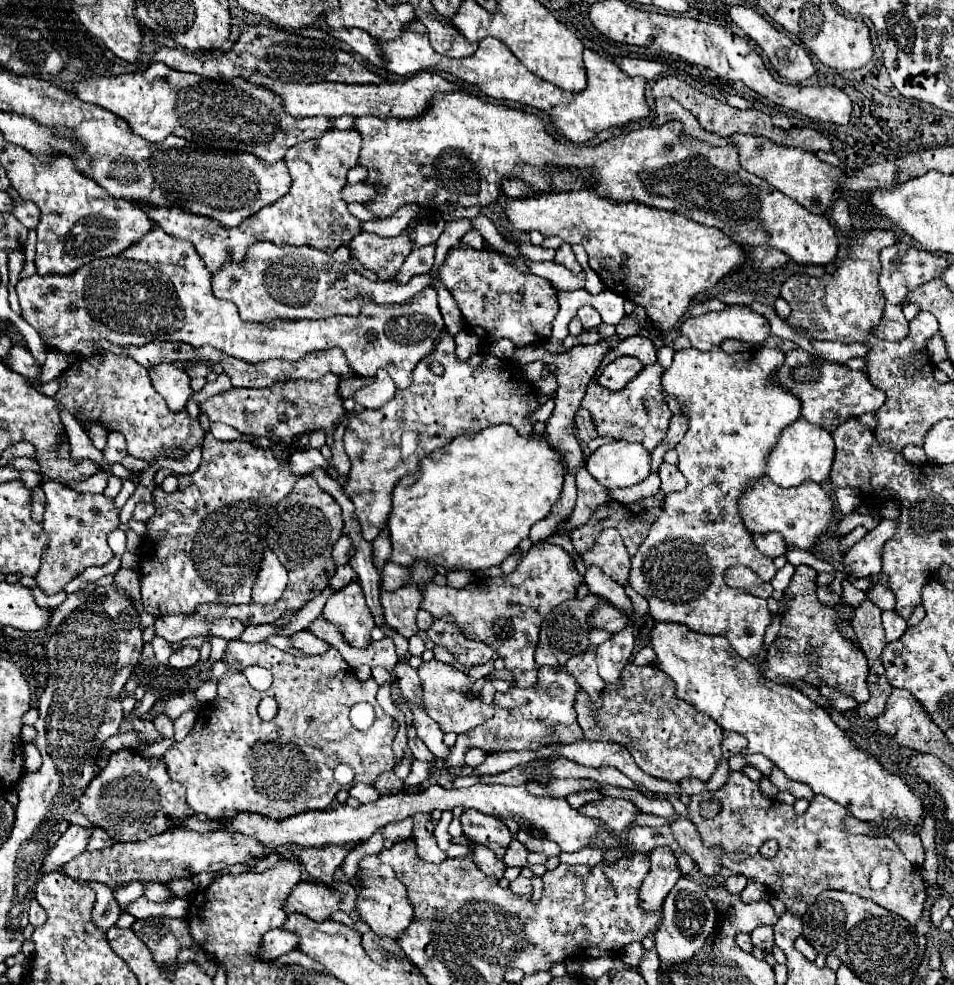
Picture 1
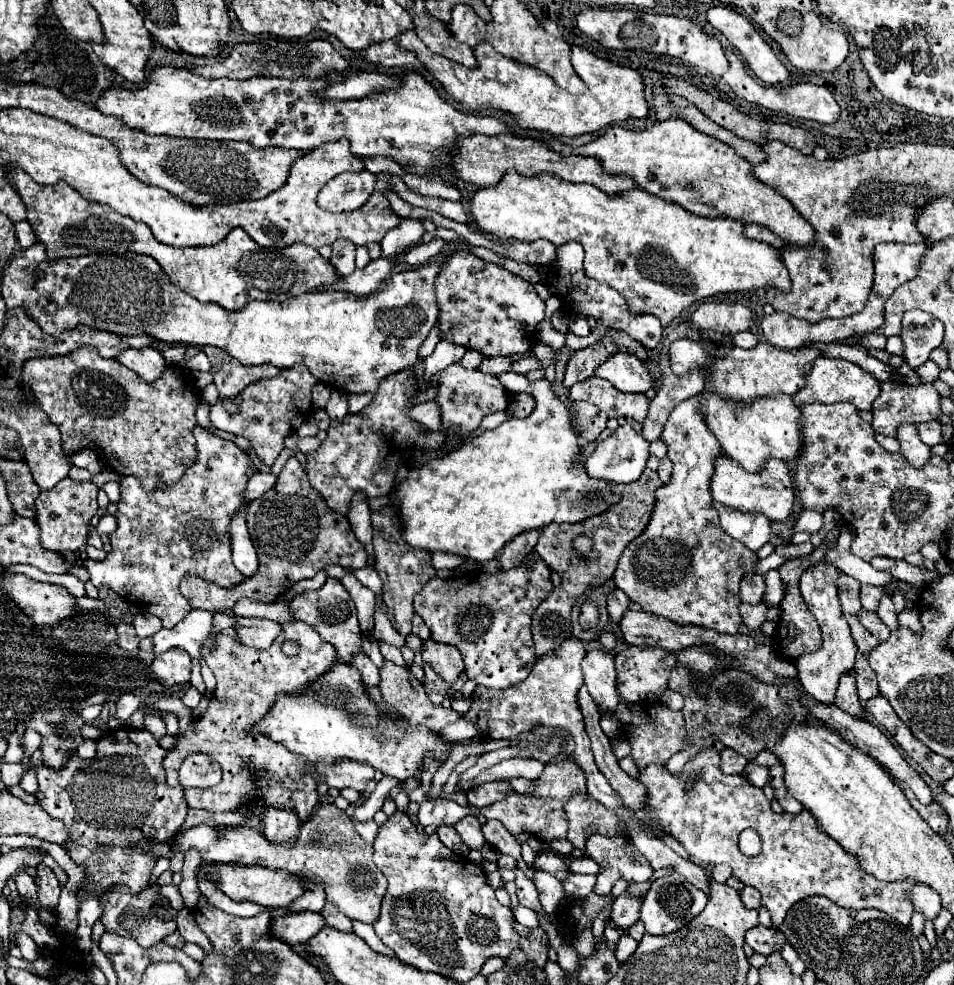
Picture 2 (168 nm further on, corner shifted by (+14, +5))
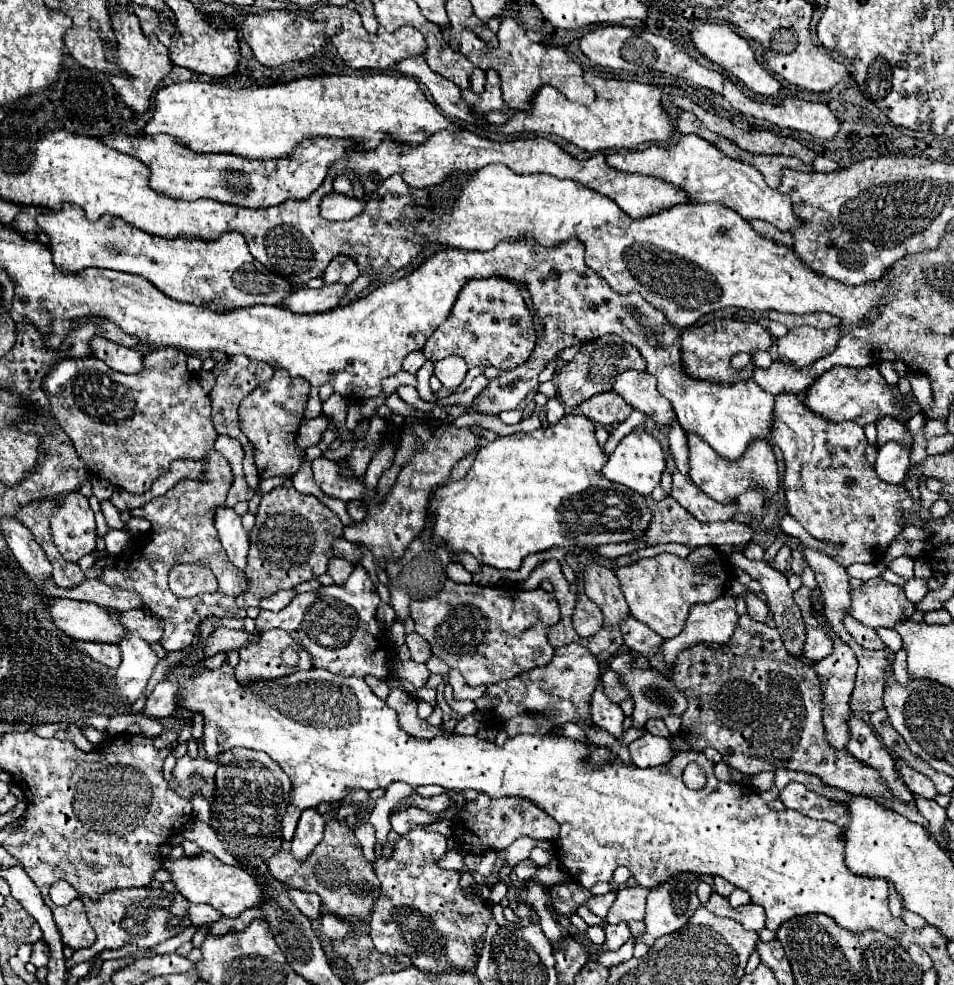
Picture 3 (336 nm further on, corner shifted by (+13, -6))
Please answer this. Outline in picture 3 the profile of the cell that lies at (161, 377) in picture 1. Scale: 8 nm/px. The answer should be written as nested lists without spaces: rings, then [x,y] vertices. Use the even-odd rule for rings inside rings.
[[[95,338],[91,344],[93,356],[103,360],[109,368],[123,374],[139,374],[143,370],[143,354],[135,348],[115,344],[107,338]]]

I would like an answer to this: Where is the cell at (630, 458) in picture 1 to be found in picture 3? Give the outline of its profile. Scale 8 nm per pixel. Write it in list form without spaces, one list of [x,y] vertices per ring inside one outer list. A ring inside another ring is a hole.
[[[633,430],[631,434],[627,434],[619,446],[615,448],[615,452],[609,456],[607,464],[603,466],[601,474],[621,486],[631,488],[637,494],[649,496],[653,492],[653,488],[661,482],[661,472],[665,470],[665,454],[661,450],[661,444],[647,432],[643,430]]]

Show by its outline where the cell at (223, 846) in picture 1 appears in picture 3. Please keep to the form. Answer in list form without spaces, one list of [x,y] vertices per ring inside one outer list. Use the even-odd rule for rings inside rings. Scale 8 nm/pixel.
[[[331,818],[325,824],[323,840],[305,860],[297,860],[291,850],[281,848],[277,856],[273,854],[271,858],[267,858],[265,864],[271,876],[285,882],[287,886],[301,892],[315,892],[321,898],[321,908],[337,918],[369,918],[381,892],[379,878],[375,876],[373,866],[363,856],[353,830],[339,818]]]

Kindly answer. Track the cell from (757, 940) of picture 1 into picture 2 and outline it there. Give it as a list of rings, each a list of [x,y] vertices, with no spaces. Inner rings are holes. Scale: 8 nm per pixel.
[[[754,927],[746,933],[746,943],[756,951],[756,953],[762,953],[762,955],[770,955],[774,951],[782,951],[786,939],[780,931],[776,929],[768,929],[768,927]]]

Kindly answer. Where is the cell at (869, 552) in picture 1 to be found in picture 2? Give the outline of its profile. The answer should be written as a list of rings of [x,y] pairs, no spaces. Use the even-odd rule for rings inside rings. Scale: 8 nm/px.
[[[814,565],[812,569],[808,567],[804,571],[804,575],[800,577],[800,589],[802,589],[802,597],[808,605],[808,609],[814,613],[814,617],[818,619],[818,625],[822,629],[822,649],[810,653],[810,655],[800,655],[796,659],[796,669],[798,669],[798,679],[802,683],[802,687],[816,697],[816,701],[824,703],[824,705],[832,705],[834,703],[834,693],[838,687],[840,677],[850,671],[854,667],[854,657],[856,657],[856,643],[850,635],[850,627],[846,623],[846,619],[842,619],[842,611],[840,611],[840,601],[838,601],[838,589],[836,589],[836,579],[838,579],[838,569],[834,565]]]

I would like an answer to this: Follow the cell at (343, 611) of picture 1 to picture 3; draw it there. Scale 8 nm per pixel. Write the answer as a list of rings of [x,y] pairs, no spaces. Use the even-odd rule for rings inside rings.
[[[357,564],[343,586],[331,584],[321,586],[317,592],[297,594],[281,612],[261,610],[255,624],[257,630],[287,630],[313,656],[315,668],[327,668],[339,676],[363,678],[371,674],[375,678],[388,679],[388,655],[385,652],[390,651],[380,646],[382,632],[387,632],[377,626],[375,620],[375,610],[379,602],[381,600],[377,588],[371,582],[367,570]]]

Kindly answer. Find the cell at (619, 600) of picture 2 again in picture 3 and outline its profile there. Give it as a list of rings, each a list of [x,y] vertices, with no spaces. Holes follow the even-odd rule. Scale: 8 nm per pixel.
[[[627,616],[627,620],[621,622],[621,634],[625,640],[625,646],[635,650],[635,652],[645,652],[645,656],[649,656],[649,660],[653,660],[653,664],[657,664],[657,646],[661,644],[661,636],[657,636],[657,632],[653,632],[649,626],[645,626],[643,622],[639,622],[633,616]]]

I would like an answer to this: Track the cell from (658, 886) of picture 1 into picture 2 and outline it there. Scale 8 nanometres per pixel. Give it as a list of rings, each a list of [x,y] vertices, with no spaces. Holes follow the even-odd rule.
[[[624,891],[612,905],[612,921],[616,923],[618,929],[628,929],[630,925],[636,923],[638,915],[640,915],[640,905],[642,905],[642,899],[640,897],[634,897],[630,895],[628,891]]]

